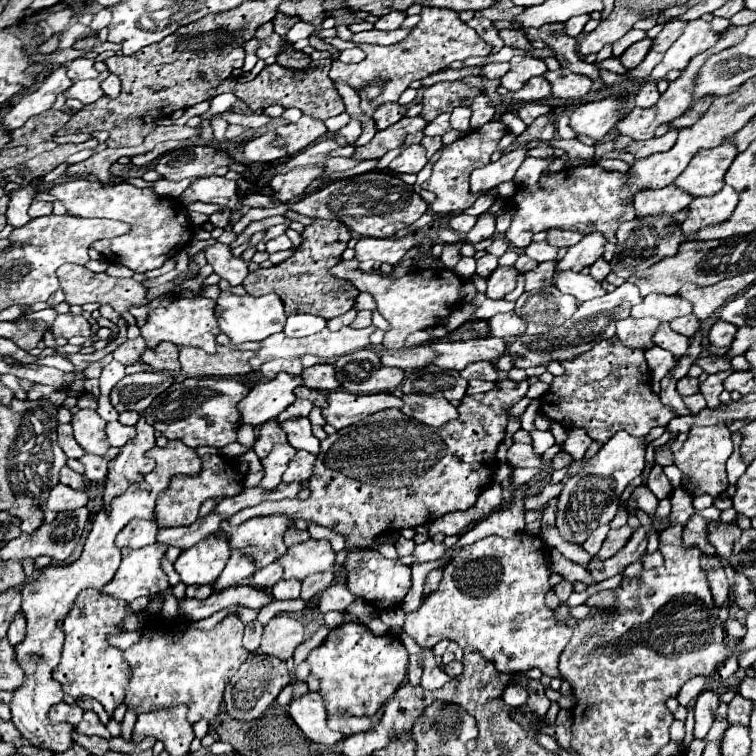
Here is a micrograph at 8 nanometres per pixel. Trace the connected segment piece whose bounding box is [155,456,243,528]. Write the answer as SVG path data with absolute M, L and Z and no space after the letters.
M203 456L201 462L203 462L203 466L197 476L185 476L185 474L173 476L167 490L163 490L163 494L159 494L157 506L155 506L159 526L163 526L163 528L189 526L197 520L197 512L205 500L217 498L217 496L235 496L243 490L243 484L241 484L243 474L237 468L233 468L233 462L229 458Z

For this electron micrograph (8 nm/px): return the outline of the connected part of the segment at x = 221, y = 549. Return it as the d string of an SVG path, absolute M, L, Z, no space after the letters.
M211 534L209 538L181 552L181 556L175 560L175 572L187 586L213 584L223 572L229 556L227 540Z

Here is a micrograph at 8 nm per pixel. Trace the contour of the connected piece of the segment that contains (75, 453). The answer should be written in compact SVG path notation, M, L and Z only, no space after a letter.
M61 424L57 428L57 444L61 446L61 450L67 454L67 458L81 458L85 454L85 450L75 442L73 438L73 428L71 424Z

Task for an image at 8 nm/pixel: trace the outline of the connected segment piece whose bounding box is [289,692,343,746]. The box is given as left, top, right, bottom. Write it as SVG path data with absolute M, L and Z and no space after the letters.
M307 692L301 698L293 698L289 704L289 714L303 734L317 744L333 746L343 738L343 734L327 728L327 712L317 692Z

